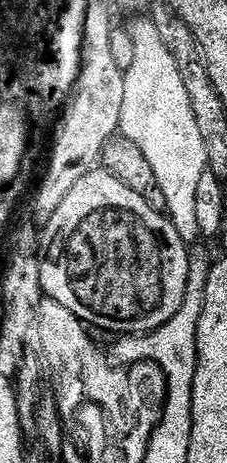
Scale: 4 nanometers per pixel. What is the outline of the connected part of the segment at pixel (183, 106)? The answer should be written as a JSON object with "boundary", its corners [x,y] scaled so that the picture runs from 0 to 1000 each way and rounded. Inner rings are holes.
{"boundary":[[[604,35],[564,50],[577,95],[595,95],[595,130],[577,147],[551,153],[551,188],[542,190],[542,242],[533,244],[529,287],[559,294],[648,337],[648,354],[665,354],[665,371],[683,371],[683,389],[700,389],[709,432],[736,467],[762,477],[771,501],[819,523],[846,527],[890,521],[877,497],[868,451],[877,389],[916,369],[912,320],[894,320],[894,294],[859,268],[859,251],[841,242],[841,225],[824,197],[806,192],[806,171],[789,166],[789,147],[771,147],[771,127],[736,112],[736,95],[683,63],[670,37]]]}

